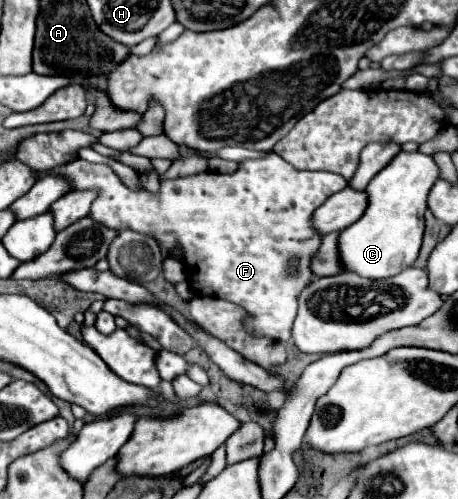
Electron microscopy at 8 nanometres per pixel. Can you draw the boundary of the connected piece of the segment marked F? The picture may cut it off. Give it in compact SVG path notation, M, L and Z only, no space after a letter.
M271 152L267 158L261 158L261 160L245 160L241 162L239 170L233 172L233 174L219 174L219 172L201 172L201 174L193 174L193 176L183 176L183 178L171 178L171 180L161 180L161 188L159 192L149 192L147 188L139 188L139 190L133 190L129 188L107 164L91 164L87 160L81 160L81 158L75 158L73 162L67 162L63 166L55 166L47 172L35 172L37 174L37 180L41 180L43 176L59 176L59 178L65 178L69 184L71 184L71 190L97 190L97 198L95 202L91 204L91 212L89 212L89 218L95 220L97 224L103 224L105 228L111 228L111 230L135 230L139 234L145 234L145 236L153 236L157 240L157 244L165 250L165 252L171 252L171 248L181 248L183 252L183 258L185 258L185 272L187 272L187 282L191 286L191 290L199 296L213 296L213 298L223 298L227 302L233 302L233 304L239 304L243 310L245 310L245 318L243 318L243 328L247 332L251 332L253 336L269 336L273 340L289 340L291 338L291 324L295 320L295 314L297 314L297 294L311 282L313 274L309 270L309 260L311 256L315 254L315 248L319 248L321 244L321 236L311 228L311 214L315 208L319 208L331 194L343 190L347 186L347 180L339 174L331 174L331 172L301 172L301 170L295 170L289 162L285 162L281 156L277 156L275 152Z

